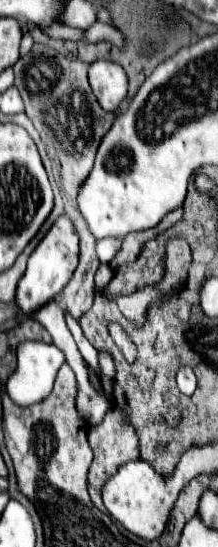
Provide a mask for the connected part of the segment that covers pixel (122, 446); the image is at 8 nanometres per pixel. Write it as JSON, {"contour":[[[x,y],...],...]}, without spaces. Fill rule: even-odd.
{"contour":[[[109,409],[107,417],[99,425],[89,429],[89,445],[94,455],[91,469],[89,469],[89,495],[99,509],[105,509],[101,499],[103,485],[117,473],[121,465],[125,465],[127,461],[139,459],[139,443],[135,437],[135,429],[131,429],[131,423],[123,419],[123,413],[119,413],[119,409]]]}

